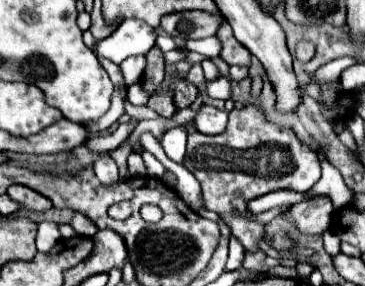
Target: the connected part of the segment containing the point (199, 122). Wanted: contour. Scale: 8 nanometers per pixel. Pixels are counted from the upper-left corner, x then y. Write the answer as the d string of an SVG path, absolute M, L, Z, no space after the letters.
M206 103L200 105L200 109L196 111L196 117L194 117L196 129L200 133L206 133L206 135L218 135L220 131L224 131L226 121L228 121L228 111L216 109L216 107L206 105Z

